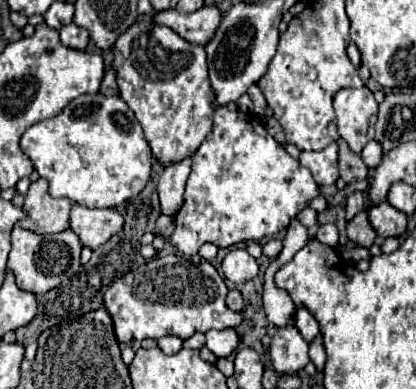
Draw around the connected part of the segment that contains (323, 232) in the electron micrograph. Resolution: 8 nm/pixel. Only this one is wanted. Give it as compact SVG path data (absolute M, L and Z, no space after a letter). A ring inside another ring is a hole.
M323 224L323 226L319 226L315 238L317 238L319 242L327 244L327 246L337 248L337 246L339 246L339 228L337 228L335 224Z

